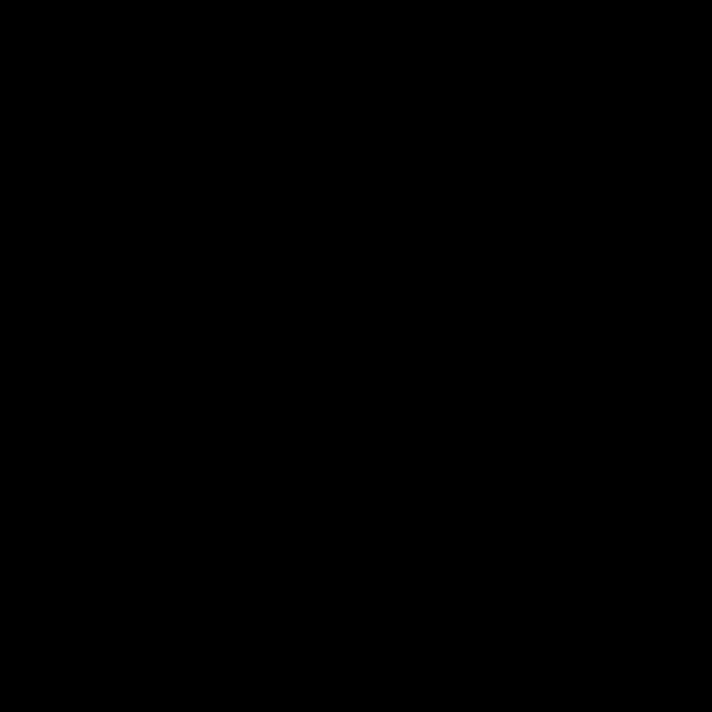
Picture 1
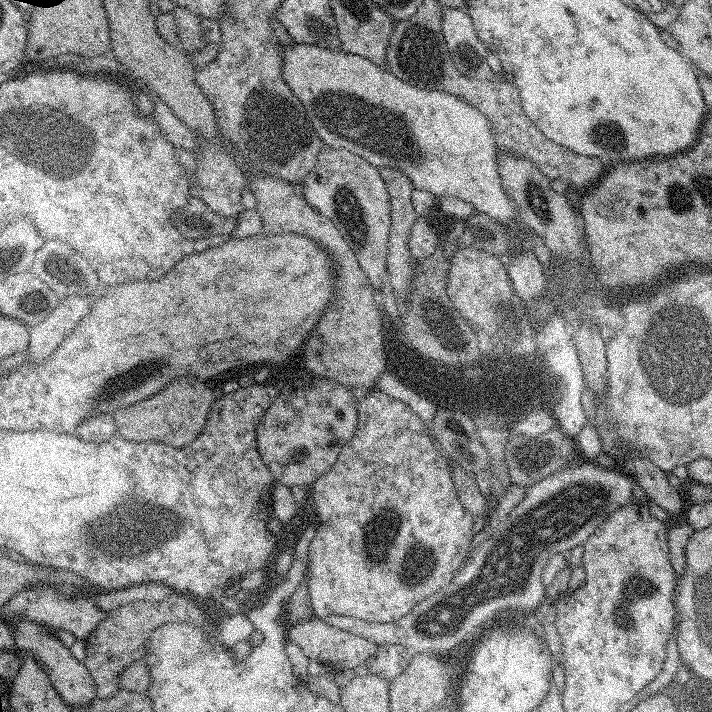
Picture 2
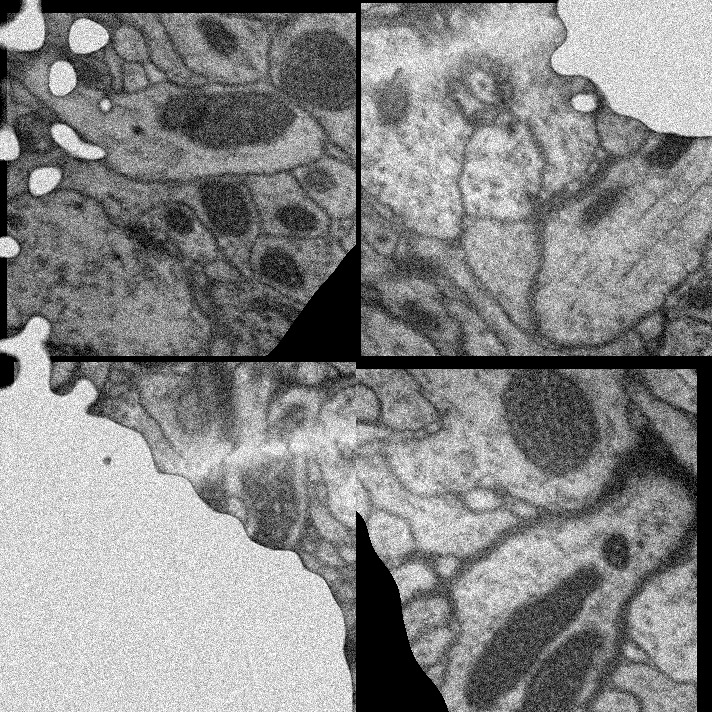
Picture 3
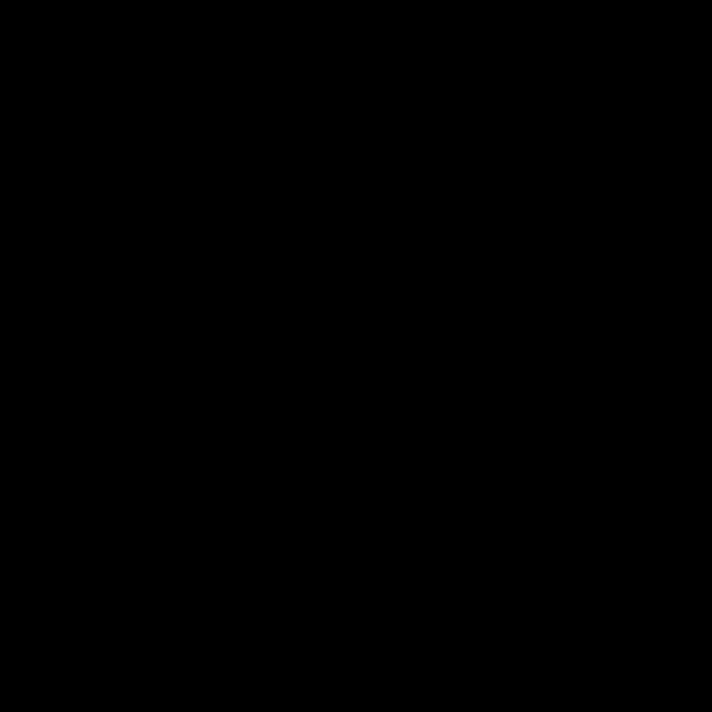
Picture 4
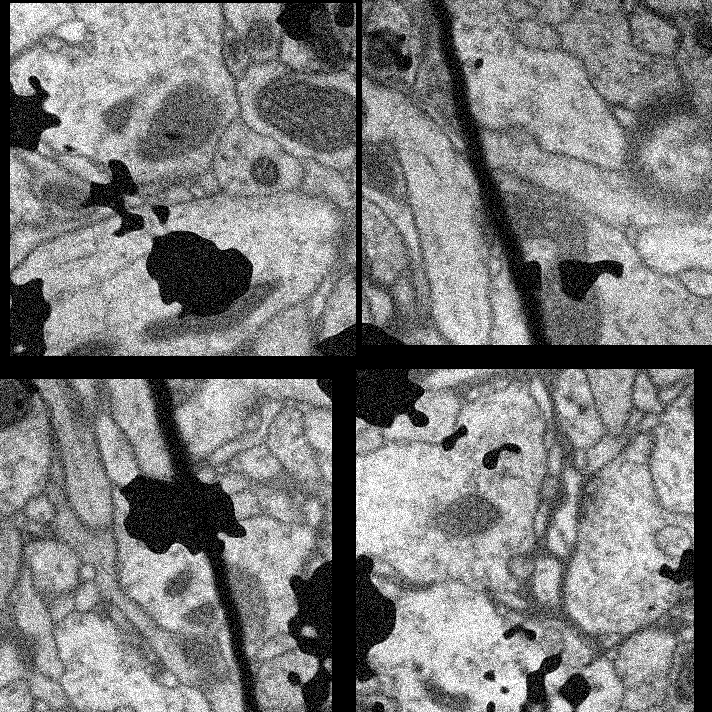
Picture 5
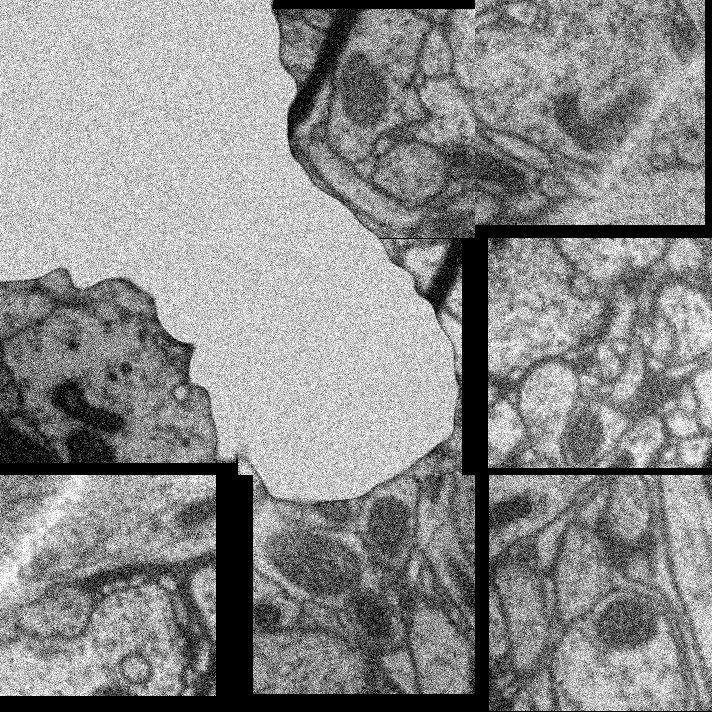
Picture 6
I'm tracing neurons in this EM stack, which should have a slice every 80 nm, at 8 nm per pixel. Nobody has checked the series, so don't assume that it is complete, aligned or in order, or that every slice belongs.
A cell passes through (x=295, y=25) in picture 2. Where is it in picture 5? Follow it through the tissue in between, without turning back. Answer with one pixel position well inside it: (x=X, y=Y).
(x=253, y=7)

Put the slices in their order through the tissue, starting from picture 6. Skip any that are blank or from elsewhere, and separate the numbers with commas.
6, 5, 3, 2

